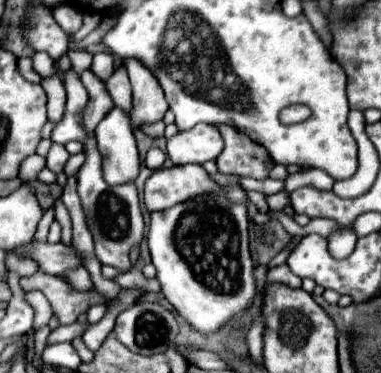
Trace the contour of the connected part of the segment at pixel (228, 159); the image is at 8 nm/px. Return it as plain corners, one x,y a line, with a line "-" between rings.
219,124
217,128
225,142
223,152
217,156
219,172
233,172
237,176
249,176
257,180
269,178
275,162
263,146
255,144
241,132
233,132
233,126

